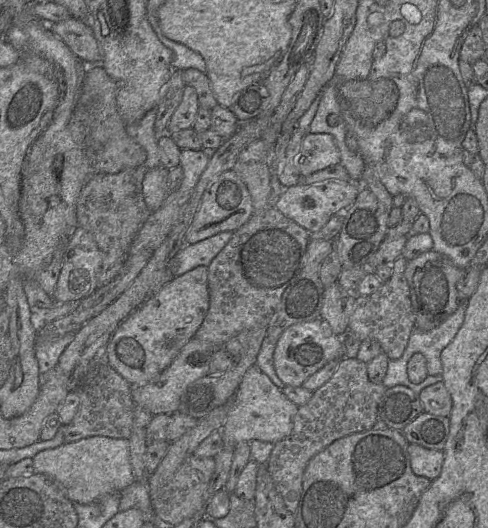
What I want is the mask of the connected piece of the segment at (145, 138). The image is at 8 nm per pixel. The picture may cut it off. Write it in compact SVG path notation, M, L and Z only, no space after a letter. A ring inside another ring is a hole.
M152 109L140 121L126 127L128 135L146 152L144 163L133 170L136 186L141 188L146 172L162 166L158 147L159 135L154 130L155 119L156 109Z

